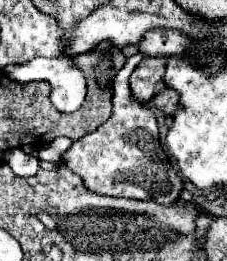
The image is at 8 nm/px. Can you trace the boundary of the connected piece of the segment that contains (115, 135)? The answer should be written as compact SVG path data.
M136 53L132 55L124 67L116 73L116 79L114 79L114 89L112 89L112 115L110 119L100 125L96 131L88 133L86 137L78 139L72 143L72 147L62 155L62 163L68 165L74 173L78 173L84 181L86 181L86 187L94 193L100 193L100 195L112 195L112 197L130 197L130 199L144 199L144 201L158 201L158 203L174 203L178 197L180 197L180 191L182 191L182 181L176 173L170 171L168 179L158 179L156 177L156 169L168 169L170 163L164 155L164 149L160 147L160 141L158 141L158 125L156 125L156 117L150 109L144 109L142 105L134 103L132 97L130 97L130 87L128 87L128 79L130 79L130 73L134 71L134 67L142 61L142 53Z

